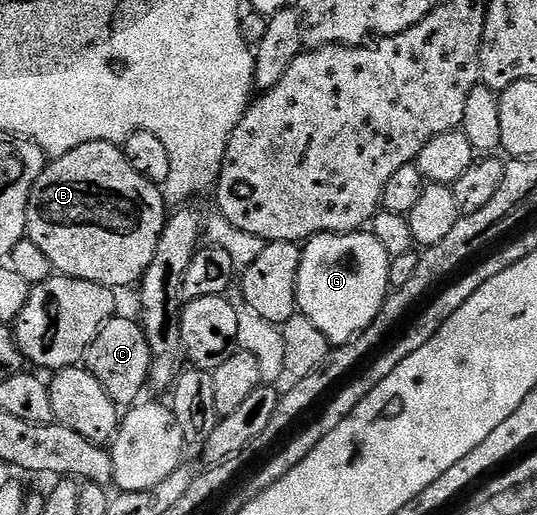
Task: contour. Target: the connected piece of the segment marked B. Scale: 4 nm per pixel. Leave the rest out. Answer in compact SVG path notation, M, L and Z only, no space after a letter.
M86 142L86 146L78 146L66 154L55 157L45 167L44 173L38 178L38 182L34 182L34 190L30 194L30 202L26 210L26 226L28 227L26 236L27 239L34 242L34 246L38 246L38 250L42 250L42 254L46 254L46 258L50 258L53 269L59 275L94 282L103 288L121 290L120 288L128 288L131 284L132 287L139 285L140 281L144 279L150 262L154 262L154 254L158 250L158 242L162 238L162 230L166 219L164 208L166 209L166 201L161 185L142 178L142 174L138 174L138 170L134 170L134 166L130 166L121 145L111 144L110 142Z

